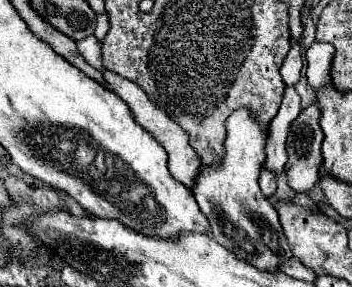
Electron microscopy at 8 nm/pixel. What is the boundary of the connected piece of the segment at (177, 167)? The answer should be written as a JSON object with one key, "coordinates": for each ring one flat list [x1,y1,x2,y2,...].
{"coordinates":[[109,69,103,71,103,79,105,79,105,83,109,85,109,89,111,89,113,93,117,93,117,95,127,103,127,107,129,107,133,119,135,119,145,131,149,131,149,133,163,145,163,149,165,149,167,155,169,155,169,171,171,171,171,175,173,175,175,179,179,179,181,183,185,183,187,187,193,187,193,185,195,185,195,179,197,179,197,175,199,175,199,171,201,171,201,159,199,159,199,155,189,147,189,135,187,135,165,111,161,111,159,107,155,107,155,103,151,103,151,99,145,95,145,91,143,91,137,83,133,83,131,79,127,79,127,77,123,77,123,75,115,73,115,71,109,71]]}

